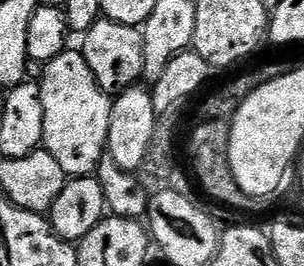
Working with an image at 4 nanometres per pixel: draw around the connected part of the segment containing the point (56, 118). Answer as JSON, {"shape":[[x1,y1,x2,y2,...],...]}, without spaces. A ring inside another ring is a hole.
{"shape":[[68,48,61,52,52,62,42,67,43,78,38,79,41,92,41,105,45,107,45,132,42,149,51,153,53,160,61,164,68,176,91,176,98,171,99,161,107,153,109,140,109,112,113,101,112,95,102,90,85,60,82,49]]}

